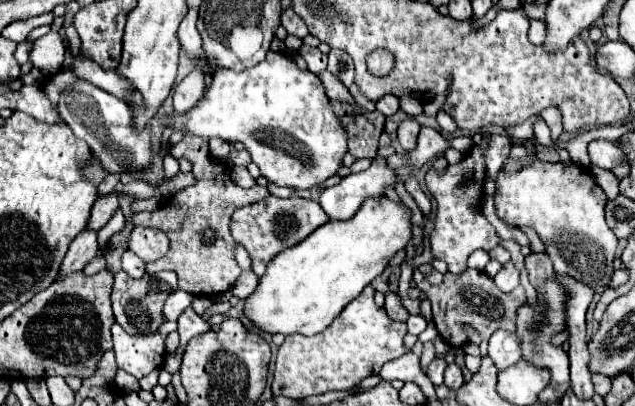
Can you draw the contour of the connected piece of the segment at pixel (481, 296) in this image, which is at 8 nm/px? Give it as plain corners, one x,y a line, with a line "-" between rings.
467,269
463,275
455,277
451,273
445,273
443,283
433,287
425,281
424,275
418,270
413,271
413,280
417,289
431,301
433,307
433,321
439,331
439,335
451,345
451,347
463,347
467,343
467,335
461,329
463,323
477,327
483,339
489,339
493,331
505,329
515,333
517,331
517,311
525,303
525,289
517,287
511,293
503,293
497,289
495,281
487,277
483,271
477,269

